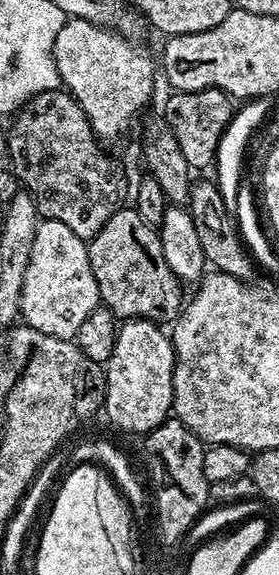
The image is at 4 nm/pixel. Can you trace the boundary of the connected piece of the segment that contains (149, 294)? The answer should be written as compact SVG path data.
M119 209L106 222L104 229L100 229L100 233L96 233L96 237L88 243L90 264L92 273L96 277L101 306L107 307L120 321L149 319L150 322L159 325L173 324L184 307L183 284L176 277L176 273L168 269L168 261L164 261L164 249L160 245L157 230L148 221L144 221L141 210L126 210Z

